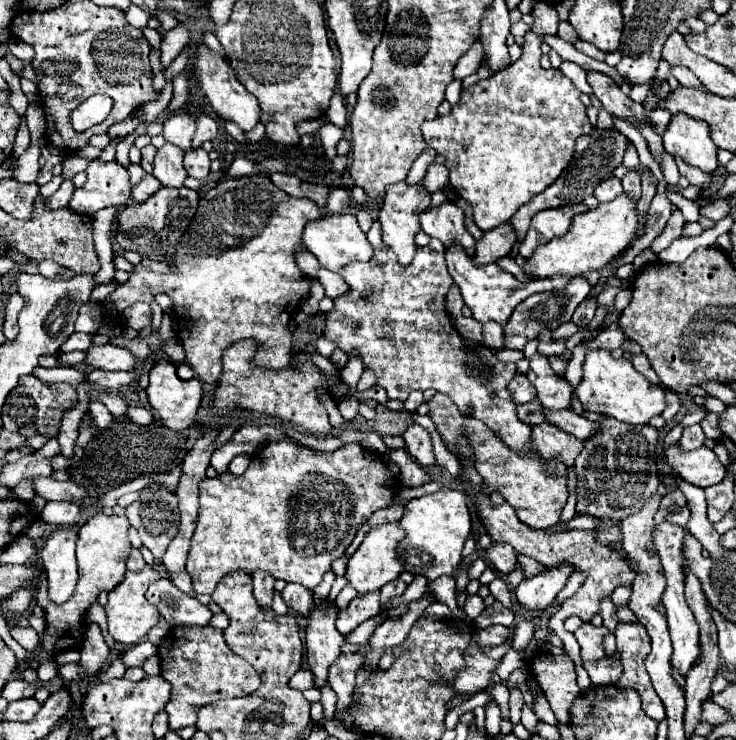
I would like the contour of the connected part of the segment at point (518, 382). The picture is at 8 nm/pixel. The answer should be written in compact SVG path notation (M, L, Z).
M520 374L512 378L512 382L508 384L508 390L510 390L512 400L514 400L516 406L526 404L526 402L530 402L530 400L536 398L536 390L534 390L534 386L528 382L526 376L520 376Z

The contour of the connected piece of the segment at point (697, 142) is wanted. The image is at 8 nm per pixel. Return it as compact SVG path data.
M678 112L666 126L662 140L664 150L672 156L680 156L686 164L704 172L714 172L718 168L718 148L712 142L710 126L706 122Z

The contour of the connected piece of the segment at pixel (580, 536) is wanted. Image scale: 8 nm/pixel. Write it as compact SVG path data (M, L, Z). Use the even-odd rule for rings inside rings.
M480 494L480 498L476 500L476 510L490 534L492 540L502 540L502 542L508 542L516 552L520 554L526 554L534 560L538 560L540 564L546 564L546 566L558 566L560 562L568 562L572 564L576 570L584 570L588 574L586 582L580 586L580 590L568 598L562 608L556 612L548 620L548 626L556 632L556 635L561 639L564 645L564 651L568 654L571 660L574 662L575 670L577 674L577 683L581 691L588 692L590 688L593 688L590 677L582 665L580 646L575 639L573 633L570 633L564 629L564 620L568 616L578 616L582 618L584 622L590 622L590 618L594 614L598 614L598 604L600 604L600 598L604 596L610 596L614 592L616 586L620 584L632 584L634 580L634 570L630 566L626 566L626 562L622 558L616 558L616 554L612 554L612 550L608 550L608 546L600 546L592 534L592 530L568 530L568 532L558 532L558 534L548 534L546 530L532 530L528 528L524 522L518 520L516 512L512 506L508 504L502 504L502 506L496 506L492 508L490 500L484 498Z

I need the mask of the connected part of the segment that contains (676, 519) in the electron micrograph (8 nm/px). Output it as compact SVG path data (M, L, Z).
M683 506L678 513L669 513L666 520L681 527L686 527L690 518L690 511L687 506Z

